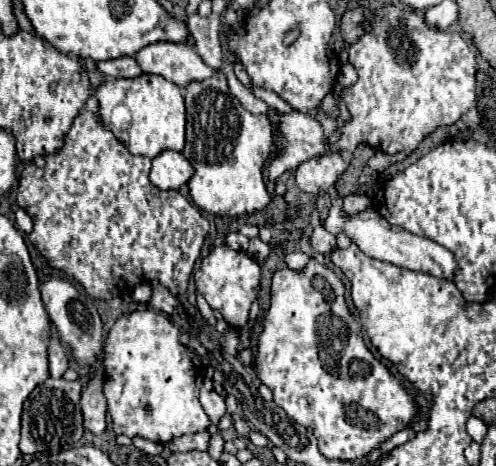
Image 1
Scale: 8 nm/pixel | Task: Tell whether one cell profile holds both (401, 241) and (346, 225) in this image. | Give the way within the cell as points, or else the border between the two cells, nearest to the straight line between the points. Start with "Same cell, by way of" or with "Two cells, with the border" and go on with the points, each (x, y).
Same cell, by way of (374, 231)

